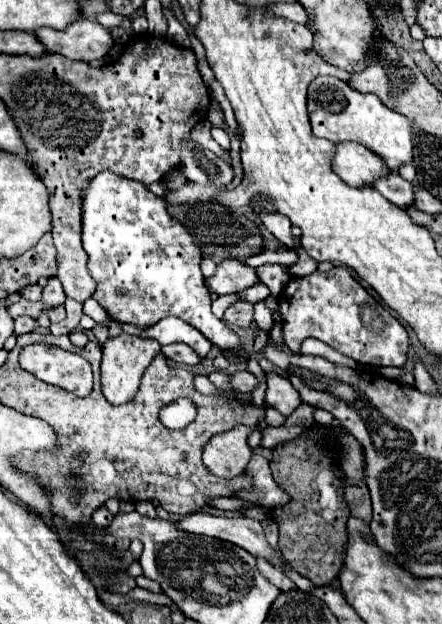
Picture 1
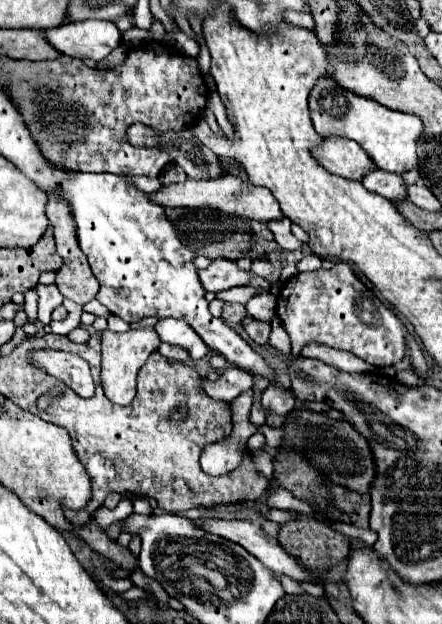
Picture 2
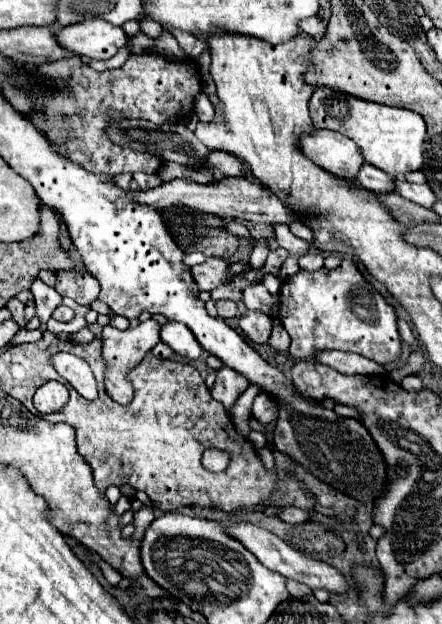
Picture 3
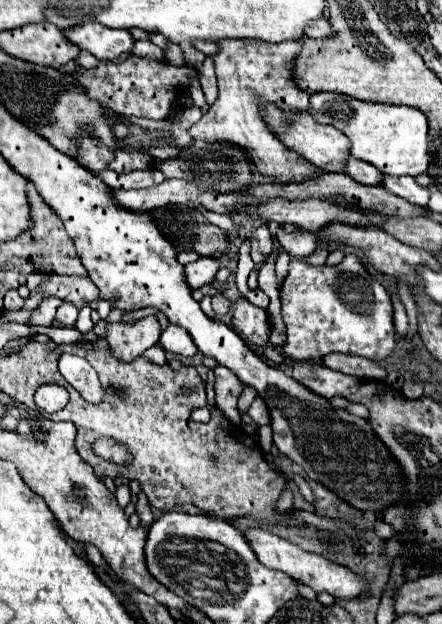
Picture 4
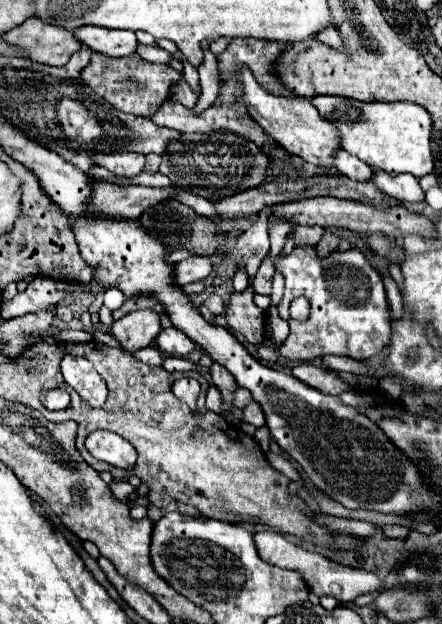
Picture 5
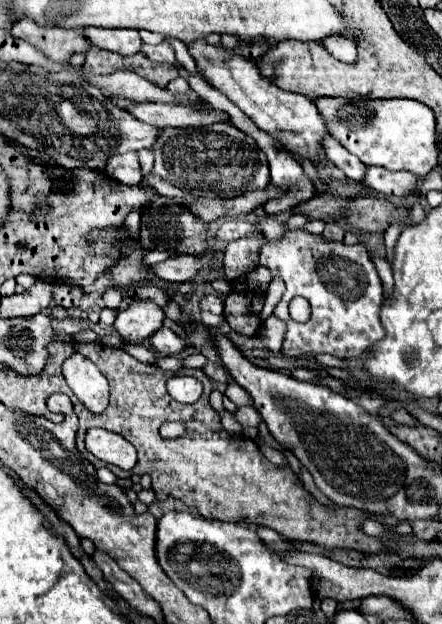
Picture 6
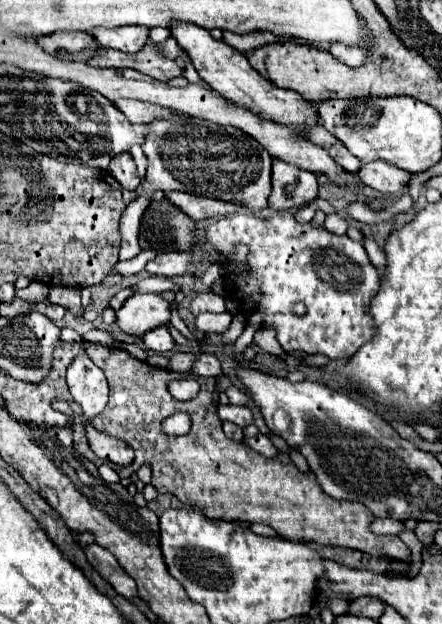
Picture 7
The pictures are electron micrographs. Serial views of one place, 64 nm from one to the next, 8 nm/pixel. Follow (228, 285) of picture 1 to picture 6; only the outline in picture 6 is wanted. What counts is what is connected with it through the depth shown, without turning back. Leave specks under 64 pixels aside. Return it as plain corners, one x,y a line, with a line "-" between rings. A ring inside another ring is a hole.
180,254
180,256
170,256
164,262
152,264
150,270
152,274
156,274
158,278
164,278
166,282
188,282
194,280
196,272
200,270
200,260
196,256
190,254

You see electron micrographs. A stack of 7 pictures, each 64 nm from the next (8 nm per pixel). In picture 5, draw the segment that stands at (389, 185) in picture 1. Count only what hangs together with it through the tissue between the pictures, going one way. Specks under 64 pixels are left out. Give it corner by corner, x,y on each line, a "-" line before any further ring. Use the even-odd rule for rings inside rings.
338,148
334,152
334,166
338,168
340,174
352,178
352,180
370,180
372,168
364,164
360,158
344,152
344,148

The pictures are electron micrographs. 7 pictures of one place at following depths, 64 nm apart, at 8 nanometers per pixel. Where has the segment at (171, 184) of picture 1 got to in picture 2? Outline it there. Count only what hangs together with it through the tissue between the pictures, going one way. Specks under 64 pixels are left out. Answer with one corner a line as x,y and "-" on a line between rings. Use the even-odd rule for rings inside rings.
168,164
162,172
160,172
160,182
164,184
164,186
168,186
168,184
174,184
174,182
182,182
184,178
186,178
186,174
184,174
184,170
180,168
180,166
176,166
176,164

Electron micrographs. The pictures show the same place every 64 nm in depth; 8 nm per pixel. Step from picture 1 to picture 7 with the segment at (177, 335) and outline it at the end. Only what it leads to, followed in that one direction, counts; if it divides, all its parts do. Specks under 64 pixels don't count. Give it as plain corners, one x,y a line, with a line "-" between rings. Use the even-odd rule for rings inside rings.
158,326
158,328
154,328
154,330
150,330
150,332
146,332
142,336
142,344
144,344
146,350
166,352
166,350
172,350
174,340
172,340
172,336
170,336
166,326

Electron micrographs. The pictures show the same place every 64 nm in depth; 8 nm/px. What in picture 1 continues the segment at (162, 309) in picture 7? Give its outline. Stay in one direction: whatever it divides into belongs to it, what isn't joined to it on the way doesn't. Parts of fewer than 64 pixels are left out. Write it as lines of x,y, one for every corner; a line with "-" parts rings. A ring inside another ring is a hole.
122,332
120,336
108,338
102,346
102,392
110,404
126,404
136,396
140,386
140,378
144,368
152,362
152,358
160,352
160,344
156,340
148,340
144,336
134,336

